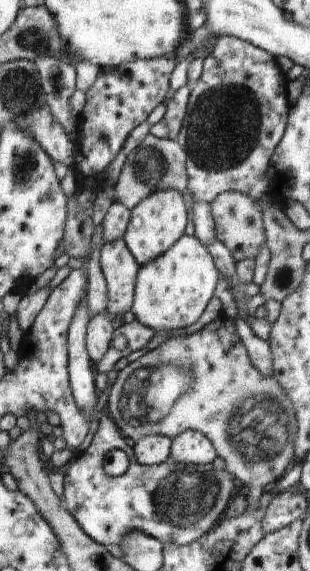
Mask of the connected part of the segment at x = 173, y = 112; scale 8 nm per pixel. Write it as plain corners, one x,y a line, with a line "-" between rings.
186,83
173,92
173,97
167,102
163,118
150,126
150,133
162,139
176,140
180,136
181,127
187,116
188,100
191,96
193,83

